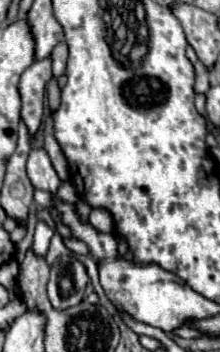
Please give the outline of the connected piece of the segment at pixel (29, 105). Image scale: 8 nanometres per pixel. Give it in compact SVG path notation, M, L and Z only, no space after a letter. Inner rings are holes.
M36 59L20 79L20 97L22 97L22 119L30 129L30 135L42 125L44 115L44 87L52 79L52 59Z

